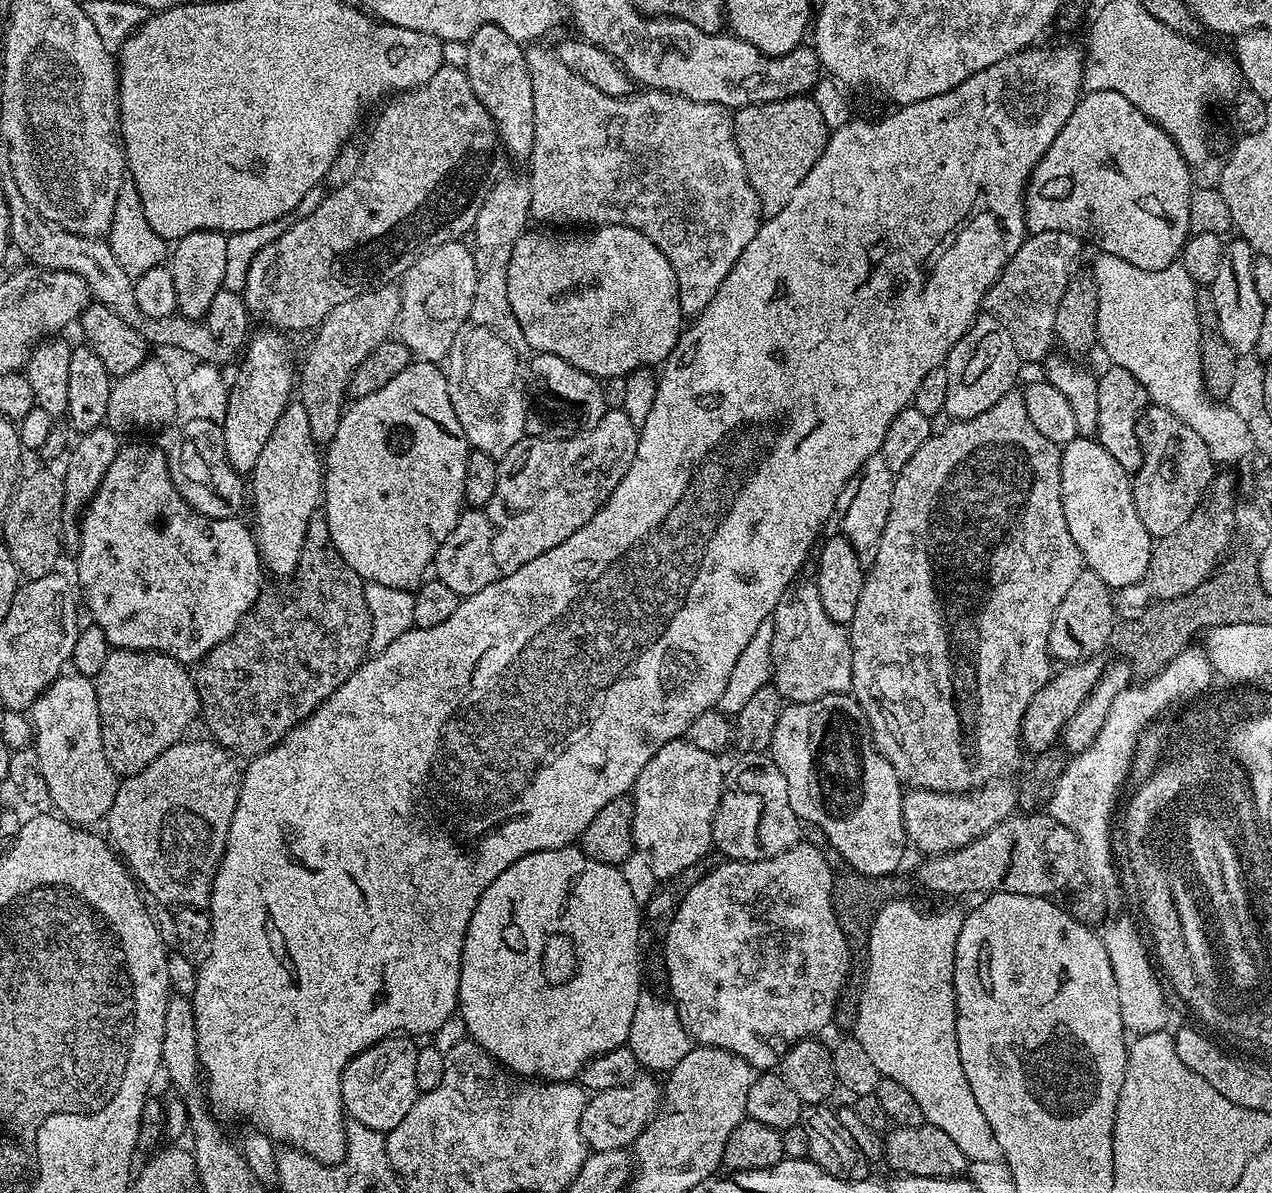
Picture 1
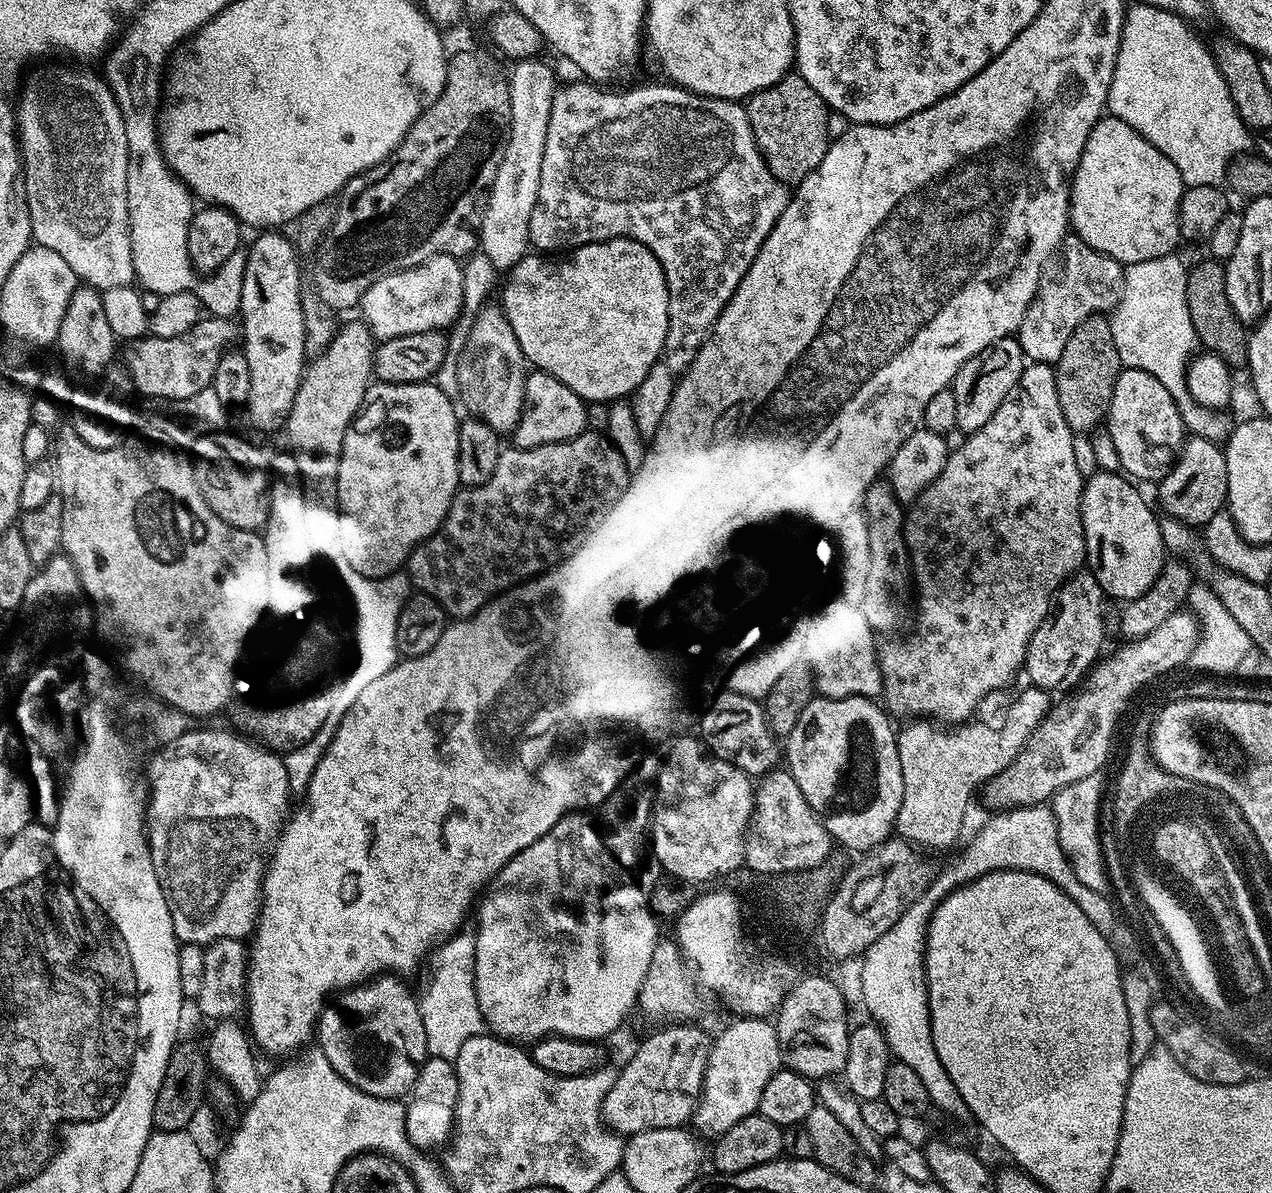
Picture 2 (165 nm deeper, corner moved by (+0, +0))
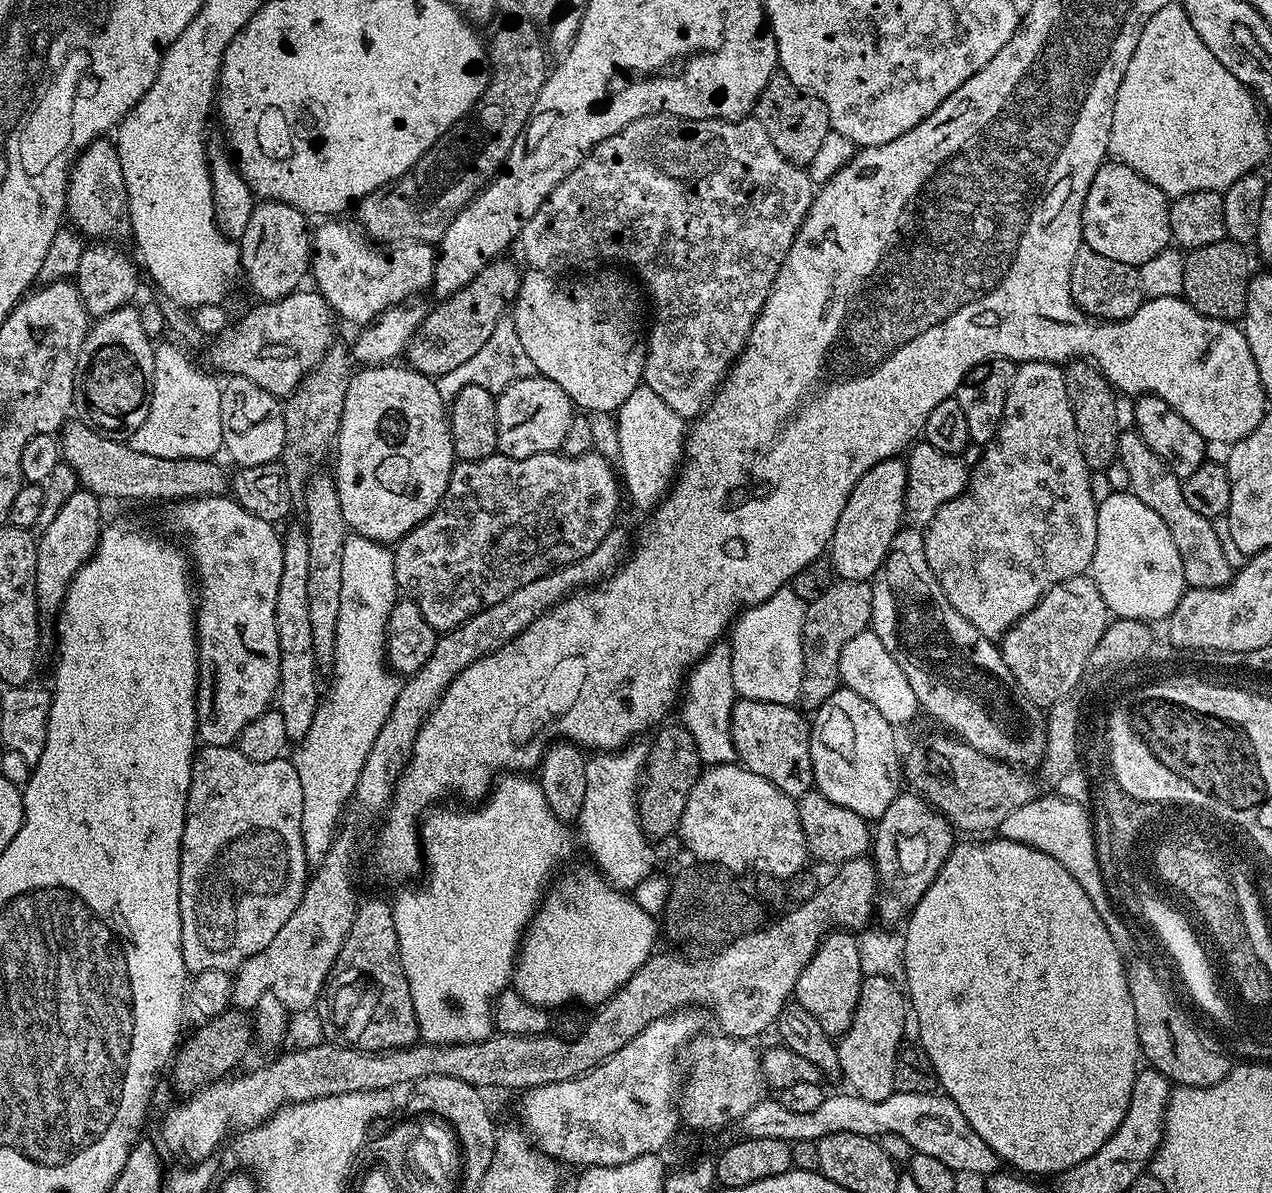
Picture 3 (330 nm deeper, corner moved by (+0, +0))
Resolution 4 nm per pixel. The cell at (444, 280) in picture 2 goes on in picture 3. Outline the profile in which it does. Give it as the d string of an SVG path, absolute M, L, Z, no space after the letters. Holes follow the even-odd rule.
M329 219L321 223L324 225L317 232L315 229L311 237L310 276L316 279L315 291L324 295L341 321L371 325L387 308L419 297L416 295L431 285L436 265L433 245L409 240L395 246L377 246L355 223L343 224L340 220L343 219Z

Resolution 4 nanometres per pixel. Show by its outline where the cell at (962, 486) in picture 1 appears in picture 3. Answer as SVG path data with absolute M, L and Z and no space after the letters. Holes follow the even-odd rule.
M1026 362L1016 369L1010 382L1010 390L1006 394L1006 406L1002 414L1002 422L996 431L996 437L983 445L981 460L971 469L967 489L958 498L946 502L934 514L924 532L926 546L926 562L930 562L930 570L938 578L946 598L950 598L950 606L979 630L980 634L993 642L999 641L1014 627L1022 617L1047 594L1058 582L1066 582L1066 578L1085 575L1091 569L1094 558L1094 546L1098 542L1098 514L1093 495L1090 494L1091 471L1086 466L1086 458L1082 458L1082 446L1078 442L1078 430L1074 426L1074 410L1070 398L1066 394L1066 378L1064 368L1050 362Z

